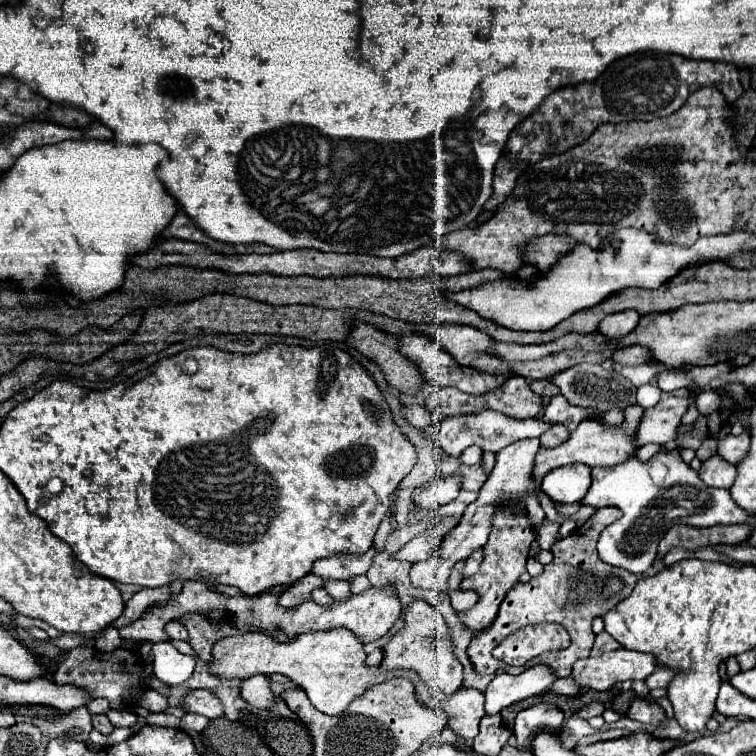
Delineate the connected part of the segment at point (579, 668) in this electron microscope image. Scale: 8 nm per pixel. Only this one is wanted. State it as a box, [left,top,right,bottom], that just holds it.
[570,648,658,692]

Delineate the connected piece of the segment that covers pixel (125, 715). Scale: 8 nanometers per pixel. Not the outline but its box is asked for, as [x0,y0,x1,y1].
[106,712,136,728]

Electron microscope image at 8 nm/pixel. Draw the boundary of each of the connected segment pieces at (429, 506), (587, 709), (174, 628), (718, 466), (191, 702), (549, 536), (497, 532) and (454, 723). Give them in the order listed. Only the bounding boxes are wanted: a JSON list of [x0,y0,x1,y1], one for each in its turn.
[[412,474,460,510],[575,700,604,719],[166,622,188,640],[698,456,736,488],[184,690,224,718],[534,518,562,550],[456,508,534,634],[440,688,482,740]]

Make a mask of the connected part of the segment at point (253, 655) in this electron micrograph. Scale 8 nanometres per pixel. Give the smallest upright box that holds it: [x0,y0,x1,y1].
[208,628,394,716]

